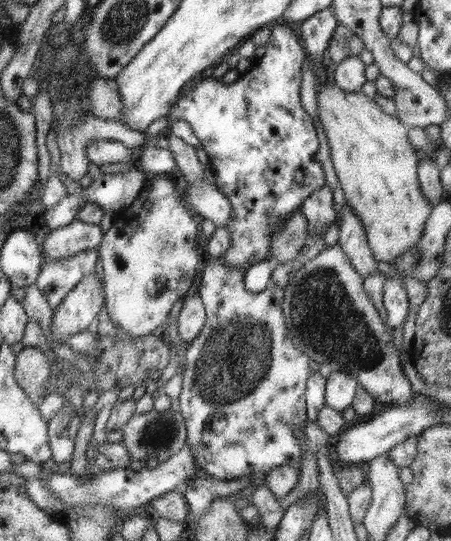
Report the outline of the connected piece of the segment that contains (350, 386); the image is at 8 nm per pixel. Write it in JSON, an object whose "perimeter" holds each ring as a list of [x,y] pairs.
{"perimeter":[[[332,371],[326,378],[325,399],[330,408],[343,412],[349,409],[360,388],[357,379],[341,371]]]}

